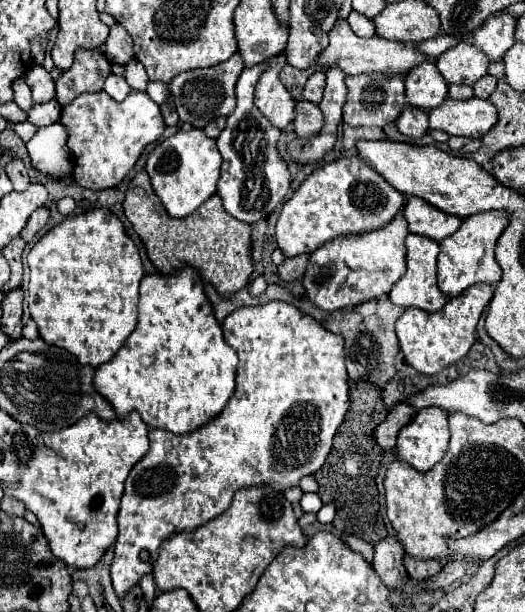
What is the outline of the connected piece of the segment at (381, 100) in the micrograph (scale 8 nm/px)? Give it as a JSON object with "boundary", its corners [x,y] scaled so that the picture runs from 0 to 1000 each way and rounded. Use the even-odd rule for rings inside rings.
{"boundary":[[[691,119],[680,126],[657,126],[661,168],[653,172],[653,198],[669,208],[730,208],[760,191],[771,175],[771,126],[710,126]]]}

